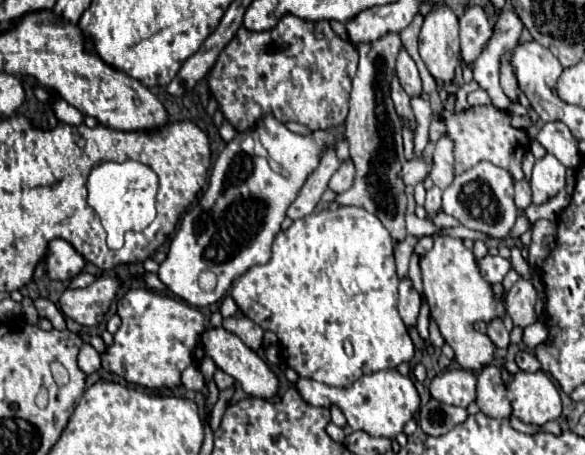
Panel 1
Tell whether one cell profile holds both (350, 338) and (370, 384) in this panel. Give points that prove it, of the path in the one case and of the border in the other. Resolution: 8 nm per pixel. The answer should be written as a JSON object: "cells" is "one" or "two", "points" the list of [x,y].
{"cells":"two","points":[[300,378],[313,379],[332,387],[348,388],[360,379],[362,375],[398,368]]}

